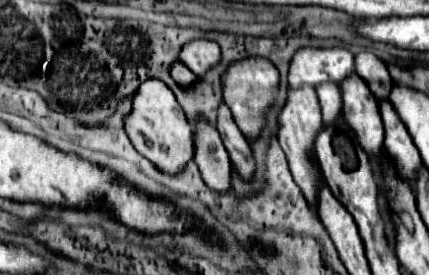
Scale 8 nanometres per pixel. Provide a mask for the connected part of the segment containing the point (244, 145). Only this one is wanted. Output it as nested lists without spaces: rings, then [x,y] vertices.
[[[226,105],[218,107],[218,133],[224,141],[224,147],[232,159],[232,165],[236,169],[236,173],[244,179],[250,181],[254,171],[256,171],[256,161],[252,155],[252,147],[246,141],[246,137],[240,133],[240,129],[236,127],[232,113]]]

